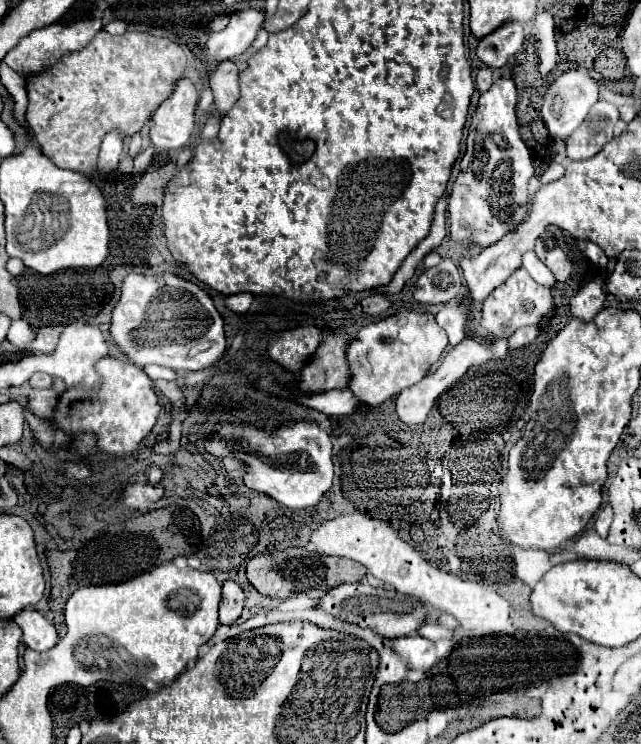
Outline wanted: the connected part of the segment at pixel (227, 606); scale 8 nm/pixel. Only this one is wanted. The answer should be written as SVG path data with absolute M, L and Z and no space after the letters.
M224 581L222 585L222 601L220 601L220 623L232 625L244 607L244 591L234 581Z

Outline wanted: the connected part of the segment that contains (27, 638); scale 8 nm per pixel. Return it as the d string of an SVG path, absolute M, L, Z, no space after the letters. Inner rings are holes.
M28 607L24 611L20 611L14 621L20 625L24 637L24 645L34 649L34 651L48 651L58 643L58 635L54 625L36 609Z

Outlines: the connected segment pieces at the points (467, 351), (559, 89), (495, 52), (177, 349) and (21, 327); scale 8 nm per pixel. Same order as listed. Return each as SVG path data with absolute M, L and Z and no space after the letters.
M466 337L460 345L456 345L456 347L452 347L452 349L448 351L444 363L436 369L436 373L428 375L426 379L418 381L416 385L412 385L410 389L406 389L406 391L402 391L402 393L398 395L398 399L396 399L396 401L398 401L398 403L396 403L396 415L398 415L400 421L402 421L404 425L408 425L408 427L414 427L414 425L424 423L428 418L432 405L436 403L436 399L438 399L446 389L450 389L470 367L482 365L482 363L490 360L503 359L507 354L506 339L500 339L500 341L496 341L492 347L486 347L480 345L478 341Z
M570 69L566 73L562 73L560 77L556 77L546 95L544 95L544 103L542 103L542 119L544 125L548 127L552 137L568 137L588 115L590 107L598 101L598 83L588 75L588 71L584 69Z
M504 23L490 35L486 35L476 49L476 55L488 67L504 67L508 59L520 51L524 43L524 33L520 23Z
M136 273L126 277L122 297L112 311L110 335L134 365L156 363L178 373L216 367L226 347L224 321L208 293L170 273L156 279Z
M23 319L13 320L8 329L8 341L18 345L18 347L26 347L28 343L32 343L36 337L36 331L26 325Z

